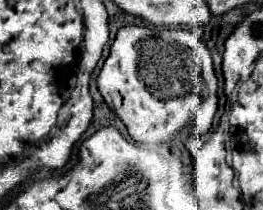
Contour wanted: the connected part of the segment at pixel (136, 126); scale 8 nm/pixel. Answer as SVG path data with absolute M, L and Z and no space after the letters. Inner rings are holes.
M122 25L110 47L110 55L98 73L98 91L108 107L124 121L128 133L138 143L168 143L180 129L196 127L206 133L216 113L218 81L206 43L190 29L154 29L148 25Z

